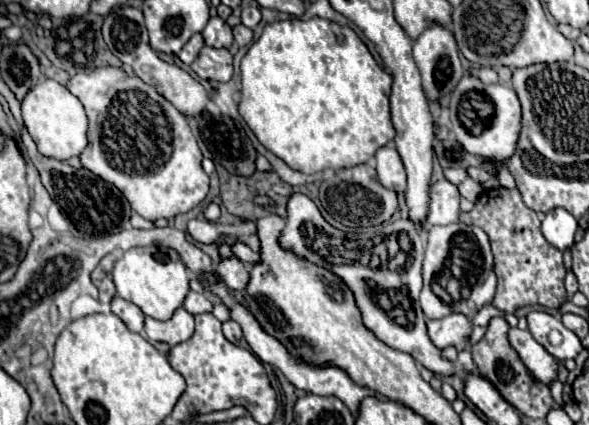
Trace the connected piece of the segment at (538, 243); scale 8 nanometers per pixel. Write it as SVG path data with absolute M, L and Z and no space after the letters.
M517 188L485 190L471 212L461 212L461 222L479 226L489 236L497 274L497 294L493 300L495 308L515 312L519 306L539 304L555 310L567 302L567 292L563 286L563 252L553 248L543 238L539 214L523 204Z

